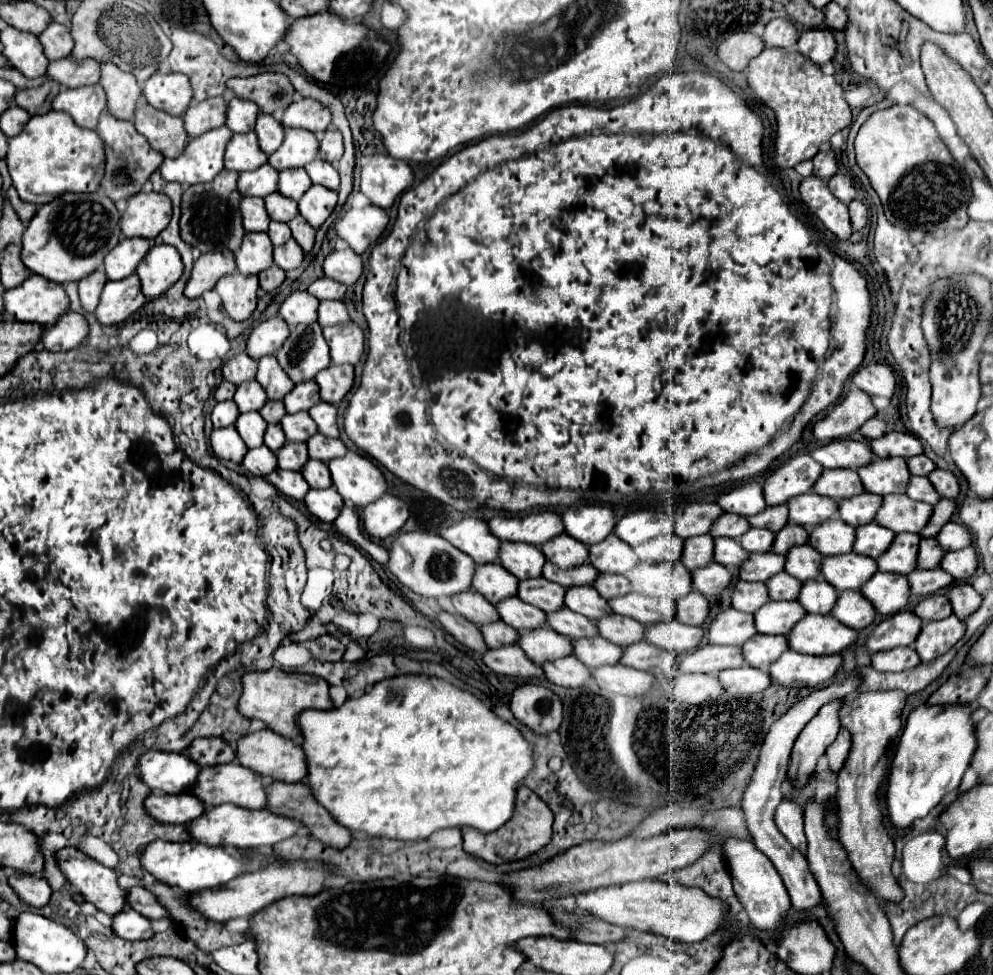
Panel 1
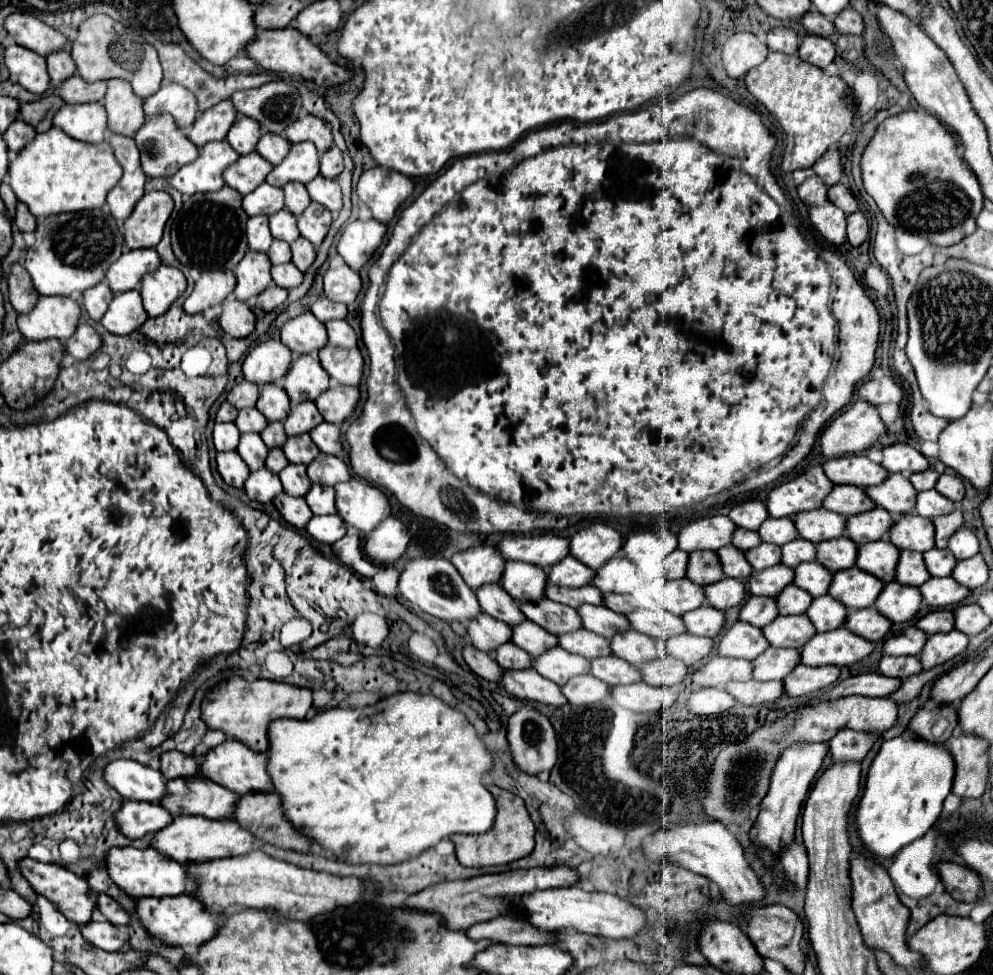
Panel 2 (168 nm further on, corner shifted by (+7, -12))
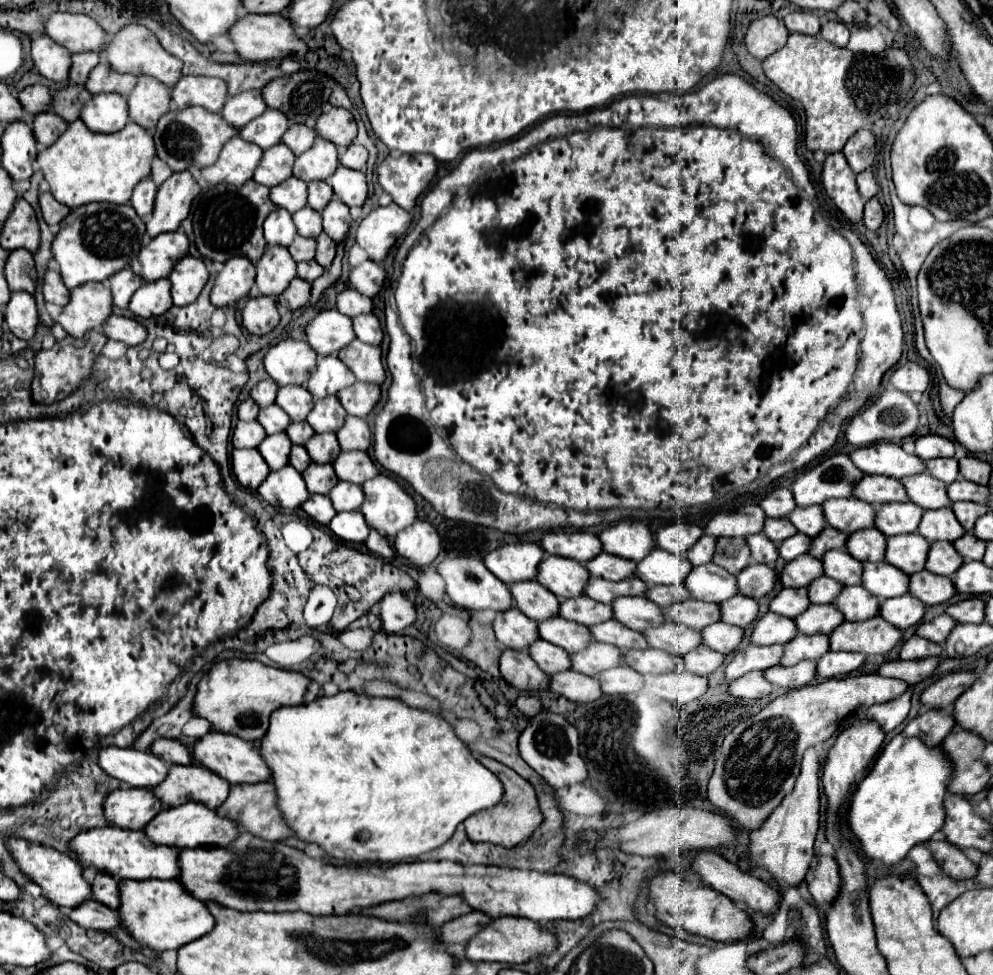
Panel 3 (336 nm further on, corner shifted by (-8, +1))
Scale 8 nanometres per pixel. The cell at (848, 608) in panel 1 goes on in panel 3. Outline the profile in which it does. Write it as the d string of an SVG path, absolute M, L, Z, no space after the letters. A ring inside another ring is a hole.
M904 594L900 598L888 598L888 600L882 600L880 602L880 616L890 622L892 626L904 630L908 626L916 626L920 624L922 616L924 616L924 610L926 606L916 600L914 596L910 594Z

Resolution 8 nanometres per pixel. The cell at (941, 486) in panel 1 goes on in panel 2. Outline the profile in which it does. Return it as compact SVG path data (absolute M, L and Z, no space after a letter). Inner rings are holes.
M941 475L939 481L937 481L937 485L935 485L935 489L937 489L941 495L949 497L951 501L957 501L957 493L959 493L959 501L961 501L963 495L965 495L965 485L963 485L963 481L961 481L959 477L955 477L955 475Z

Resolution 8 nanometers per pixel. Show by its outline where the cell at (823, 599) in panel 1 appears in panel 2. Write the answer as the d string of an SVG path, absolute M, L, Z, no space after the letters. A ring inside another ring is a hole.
M821 595L813 599L811 607L807 609L807 617L817 627L817 631L833 631L845 623L847 609L839 601L833 601L833 597Z

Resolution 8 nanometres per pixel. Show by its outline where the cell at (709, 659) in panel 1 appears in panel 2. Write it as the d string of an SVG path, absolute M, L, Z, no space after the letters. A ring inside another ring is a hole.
M711 657L699 665L691 679L693 687L725 687L729 681L749 681L753 677L753 663L731 657Z

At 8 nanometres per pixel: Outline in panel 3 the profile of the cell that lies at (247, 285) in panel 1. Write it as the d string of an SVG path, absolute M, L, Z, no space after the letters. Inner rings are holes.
M268 296L250 298L242 308L242 324L254 336L268 334L270 330L276 328L278 320L280 316L276 312L274 298L268 298Z

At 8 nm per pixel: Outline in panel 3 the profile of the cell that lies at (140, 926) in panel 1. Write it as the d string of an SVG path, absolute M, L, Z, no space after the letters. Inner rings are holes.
M86 900L80 904L80 908L74 908L68 912L68 918L74 920L76 924L100 932L110 932L120 926L120 914L118 910L112 910L98 900Z

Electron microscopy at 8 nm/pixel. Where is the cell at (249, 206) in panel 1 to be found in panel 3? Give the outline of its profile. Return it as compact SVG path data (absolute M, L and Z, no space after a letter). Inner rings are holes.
M276 208L274 212L270 212L264 222L264 236L268 244L288 246L296 236L296 228L292 224L290 212L284 208Z

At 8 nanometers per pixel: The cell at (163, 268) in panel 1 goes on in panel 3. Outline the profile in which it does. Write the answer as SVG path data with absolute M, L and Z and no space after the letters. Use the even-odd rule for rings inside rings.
M184 256L182 260L176 262L172 268L168 280L172 282L172 300L176 306L190 304L196 300L204 284L208 282L208 268L202 258L194 256Z

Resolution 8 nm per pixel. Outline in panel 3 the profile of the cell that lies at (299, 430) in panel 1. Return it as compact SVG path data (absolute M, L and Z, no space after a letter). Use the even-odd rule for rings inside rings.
M324 432L324 434L314 434L306 442L306 450L314 462L332 462L336 458L336 452L340 452L340 446L336 444L336 434L334 432Z

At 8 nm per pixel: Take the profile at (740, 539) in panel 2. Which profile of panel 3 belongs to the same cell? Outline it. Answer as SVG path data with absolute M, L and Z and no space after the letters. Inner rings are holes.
M782 518L782 520L766 520L764 522L764 534L772 540L772 542L776 542L776 544L780 544L782 540L786 540L788 536L794 536L798 530L786 520L786 518Z

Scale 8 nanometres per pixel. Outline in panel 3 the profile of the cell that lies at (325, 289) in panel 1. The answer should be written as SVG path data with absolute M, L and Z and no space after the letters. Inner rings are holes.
M346 288L336 298L336 310L346 314L346 316L368 314L372 310L372 300L368 296L364 296L364 294L352 290L352 288Z

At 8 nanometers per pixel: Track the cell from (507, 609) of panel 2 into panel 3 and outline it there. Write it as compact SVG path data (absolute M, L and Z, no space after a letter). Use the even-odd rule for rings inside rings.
M536 580L526 582L514 582L510 584L510 594L516 602L516 606L532 620L546 620L548 616L558 614L558 598L552 596L552 592L540 588Z

